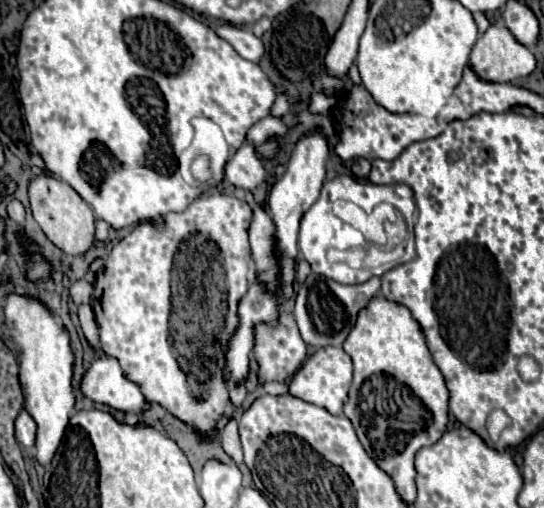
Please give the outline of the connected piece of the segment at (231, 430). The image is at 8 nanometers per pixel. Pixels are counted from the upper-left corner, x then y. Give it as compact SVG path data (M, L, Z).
M230 419L222 431L222 447L234 459L234 463L238 463L238 465L242 463L242 447L240 447L240 435L238 435L236 419Z

